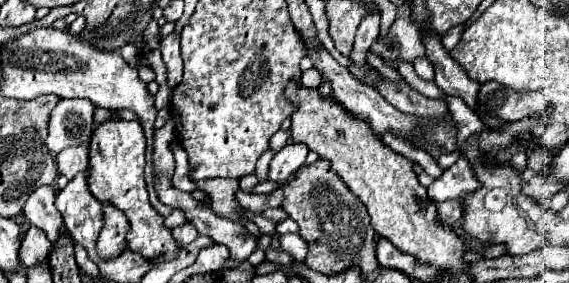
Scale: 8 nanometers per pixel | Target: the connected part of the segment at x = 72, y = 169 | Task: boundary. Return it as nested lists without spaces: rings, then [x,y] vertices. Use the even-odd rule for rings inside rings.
[[[87,146],[65,148],[55,156],[55,160],[59,166],[59,174],[71,180],[77,172],[85,172],[89,168],[89,148]]]

